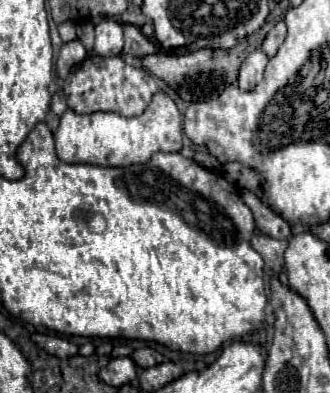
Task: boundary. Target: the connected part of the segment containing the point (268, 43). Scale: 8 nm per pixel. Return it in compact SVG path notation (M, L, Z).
M277 22L277 24L271 28L271 32L265 36L265 40L263 40L263 44L261 44L261 50L263 50L269 58L273 58L273 54L277 54L281 42L285 40L285 34L287 34L285 22Z

